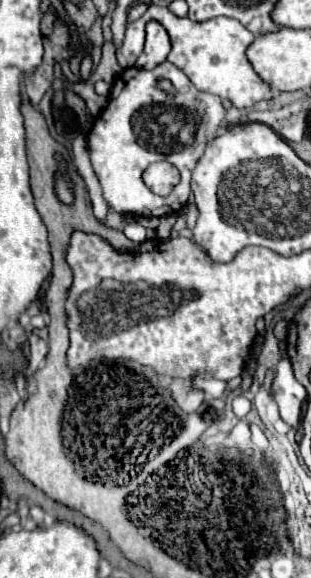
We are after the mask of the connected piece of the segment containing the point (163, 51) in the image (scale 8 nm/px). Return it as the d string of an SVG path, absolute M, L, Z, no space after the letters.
M151 21L147 25L145 49L139 55L135 67L139 67L139 69L153 69L153 67L157 67L159 63L163 63L167 59L169 49L171 49L171 41L169 41L167 31L157 21Z

